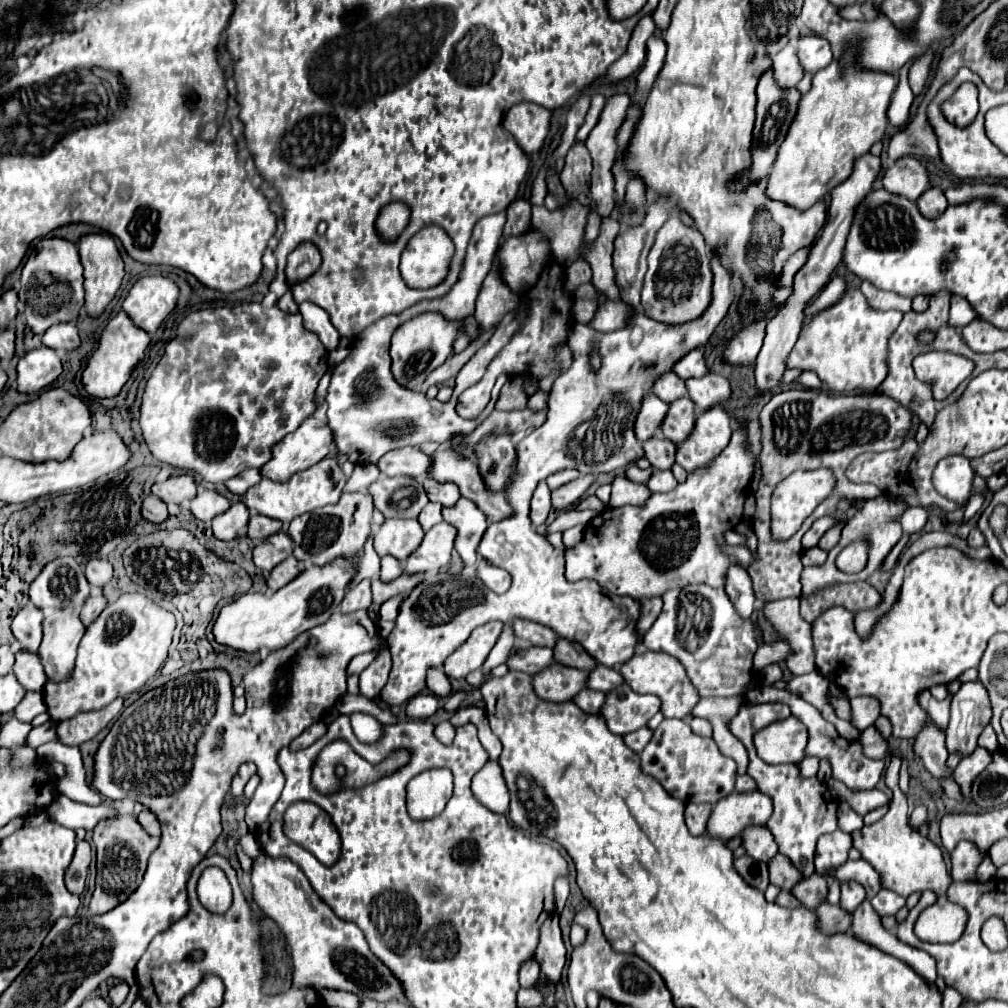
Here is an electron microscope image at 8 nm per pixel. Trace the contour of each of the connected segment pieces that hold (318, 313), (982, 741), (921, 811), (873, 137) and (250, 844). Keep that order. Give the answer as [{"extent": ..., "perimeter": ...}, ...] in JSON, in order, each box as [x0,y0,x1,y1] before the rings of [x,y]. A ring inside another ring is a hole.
[{"extent":[299,302,339,352],"perimeter":[[[303,302],[299,304],[299,312],[303,316],[303,322],[305,322],[305,328],[307,330],[313,330],[321,340],[323,340],[323,346],[331,352],[333,348],[337,348],[337,342],[339,342],[339,332],[337,328],[331,324],[329,320],[329,314],[319,308],[317,304],[313,302]]]},{"extent":[979,726,999,752],"perimeter":[[[987,726],[987,728],[981,732],[981,736],[979,736],[979,746],[987,748],[989,752],[999,750],[999,744],[997,744],[997,738],[995,738],[995,732],[993,732],[991,726]]]},{"extent":[909,805,927,829],"perimeter":[[[920,805],[912,812],[909,819],[909,825],[914,829],[918,829],[926,821],[927,817],[927,808],[923,805]]]},{"extent":[767,52,895,210],"perimeter":[[[851,52],[843,56],[843,66],[839,62],[833,62],[827,68],[819,70],[813,76],[811,90],[801,96],[793,126],[789,126],[789,134],[781,144],[777,162],[773,164],[773,170],[767,176],[769,198],[777,202],[785,202],[787,206],[793,206],[797,210],[805,210],[813,206],[817,200],[823,200],[837,184],[849,178],[855,156],[869,152],[869,148],[883,138],[887,128],[887,106],[895,90],[895,76],[883,72],[869,72],[853,66]]]},{"extent":[240,832,262,860],"perimeter":[[[249,832],[245,836],[241,837],[240,844],[246,855],[248,855],[252,860],[258,858],[262,853],[258,840],[253,833]]]}]

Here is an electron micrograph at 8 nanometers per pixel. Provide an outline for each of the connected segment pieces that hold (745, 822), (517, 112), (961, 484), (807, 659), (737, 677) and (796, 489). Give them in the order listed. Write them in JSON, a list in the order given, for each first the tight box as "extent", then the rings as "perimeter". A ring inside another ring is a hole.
[{"extent":[707,792,773,840],"perimeter":[[[733,792],[721,798],[707,822],[707,834],[721,840],[739,836],[751,824],[765,824],[773,812],[773,802],[761,792]]]},{"extent":[505,102,551,152],"perimeter":[[[519,102],[505,116],[505,130],[517,140],[517,144],[527,152],[537,152],[549,134],[551,112],[539,104]]]},{"extent":[933,456,975,504],"perimeter":[[[947,456],[933,468],[933,486],[941,496],[963,504],[969,498],[973,476],[975,472],[967,458]]]},{"extent":[763,598,813,676],"perimeter":[[[785,598],[767,602],[763,608],[765,620],[773,626],[779,640],[787,642],[791,652],[785,660],[787,670],[793,676],[801,676],[813,670],[813,648],[811,648],[811,624],[799,614],[799,600]]]},{"extent":[643,584,761,696],"perimeter":[[[693,584],[687,586],[687,592],[677,588],[665,592],[661,598],[661,614],[643,636],[645,648],[675,656],[685,666],[687,676],[701,696],[735,696],[745,692],[747,682],[755,678],[753,654],[759,648],[757,640],[761,634],[751,620],[739,618],[725,590]],[[685,624],[687,632],[683,630]]]},{"extent":[771,468,835,540],"perimeter":[[[827,468],[797,470],[789,478],[779,482],[775,486],[773,494],[771,494],[771,532],[773,532],[773,540],[791,538],[801,528],[805,518],[811,516],[811,512],[819,506],[819,502],[829,496],[829,492],[833,490],[833,484],[835,484],[835,478],[833,478],[831,470],[827,470]]]}]

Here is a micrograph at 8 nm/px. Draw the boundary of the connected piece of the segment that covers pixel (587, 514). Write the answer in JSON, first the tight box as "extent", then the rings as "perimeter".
{"extent":[547,510,597,534],"perimeter":[[[567,510],[567,512],[559,514],[559,516],[555,518],[555,522],[547,524],[547,534],[549,534],[549,532],[563,532],[563,530],[567,530],[567,528],[579,524],[586,526],[591,522],[591,518],[593,518],[595,514],[597,514],[595,510],[583,510],[583,512]]]}

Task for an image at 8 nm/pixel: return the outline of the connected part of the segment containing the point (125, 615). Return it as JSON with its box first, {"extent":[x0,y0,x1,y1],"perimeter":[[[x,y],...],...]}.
{"extent":[43,594,175,722],"perimeter":[[[123,594],[117,602],[109,604],[87,628],[77,650],[71,680],[45,684],[43,696],[51,720],[61,722],[79,712],[99,710],[117,696],[139,690],[165,664],[175,627],[173,614],[159,608],[143,594]]]}

